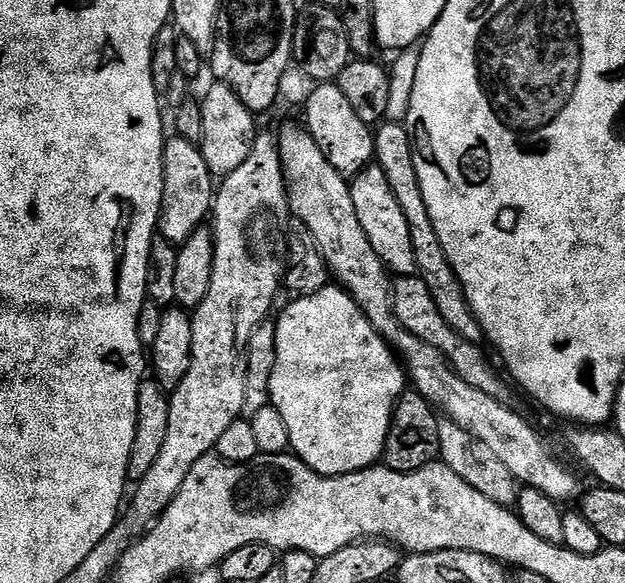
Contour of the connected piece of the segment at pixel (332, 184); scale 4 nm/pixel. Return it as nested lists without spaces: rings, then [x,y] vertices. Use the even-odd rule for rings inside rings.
[[[298,125],[288,127],[283,134],[279,133],[277,140],[286,194],[290,197],[291,215],[295,219],[299,218],[306,225],[307,232],[314,237],[314,246],[337,285],[349,292],[364,316],[368,316],[376,332],[400,355],[413,389],[423,394],[430,405],[443,415],[446,413],[445,417],[449,421],[471,434],[475,442],[483,442],[492,456],[496,456],[496,460],[500,460],[500,464],[512,472],[515,482],[536,488],[560,504],[566,504],[569,498],[577,499],[580,494],[577,476],[560,459],[554,458],[541,436],[516,411],[510,410],[514,408],[505,402],[492,400],[492,396],[484,396],[484,392],[464,384],[448,360],[444,360],[442,353],[409,334],[398,323],[394,315],[391,275],[380,256],[376,256],[372,244],[368,244],[364,228],[360,228],[356,208],[352,208],[350,182],[340,172],[336,172],[328,160],[324,160],[324,152],[320,152],[313,136]]]

